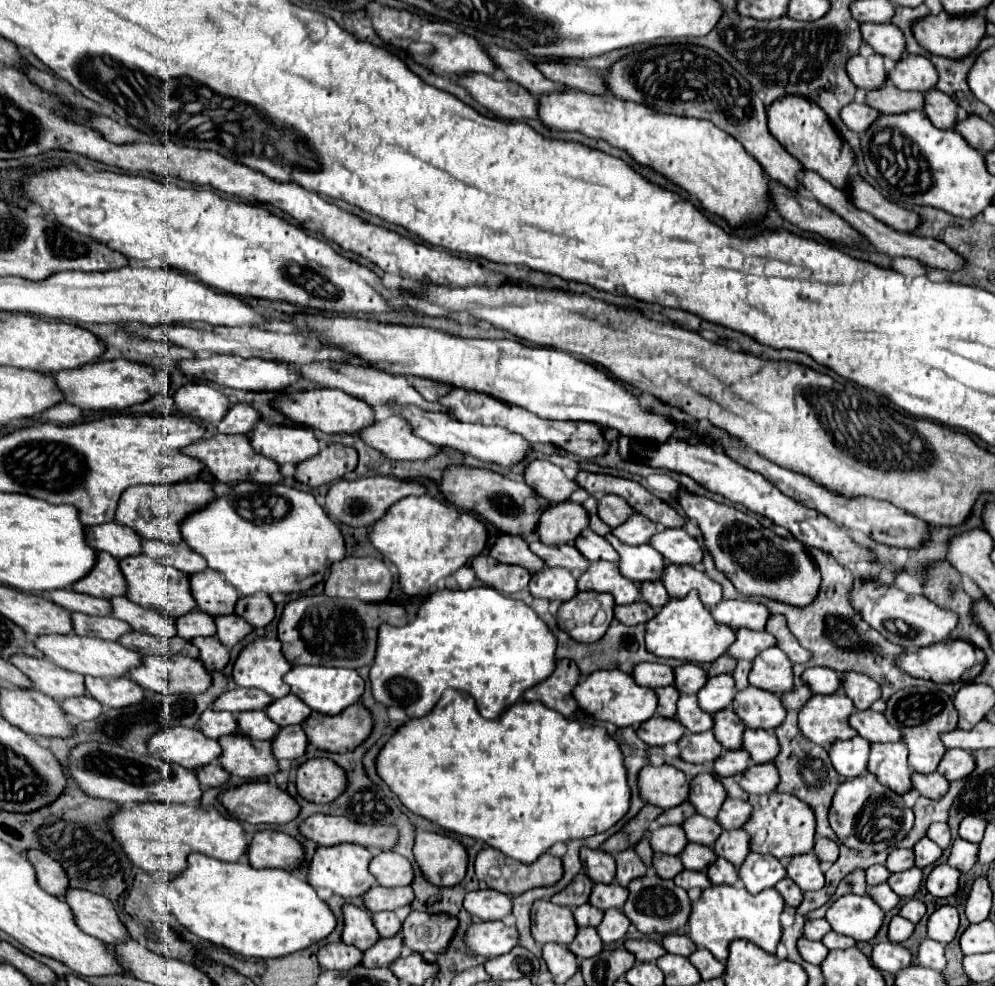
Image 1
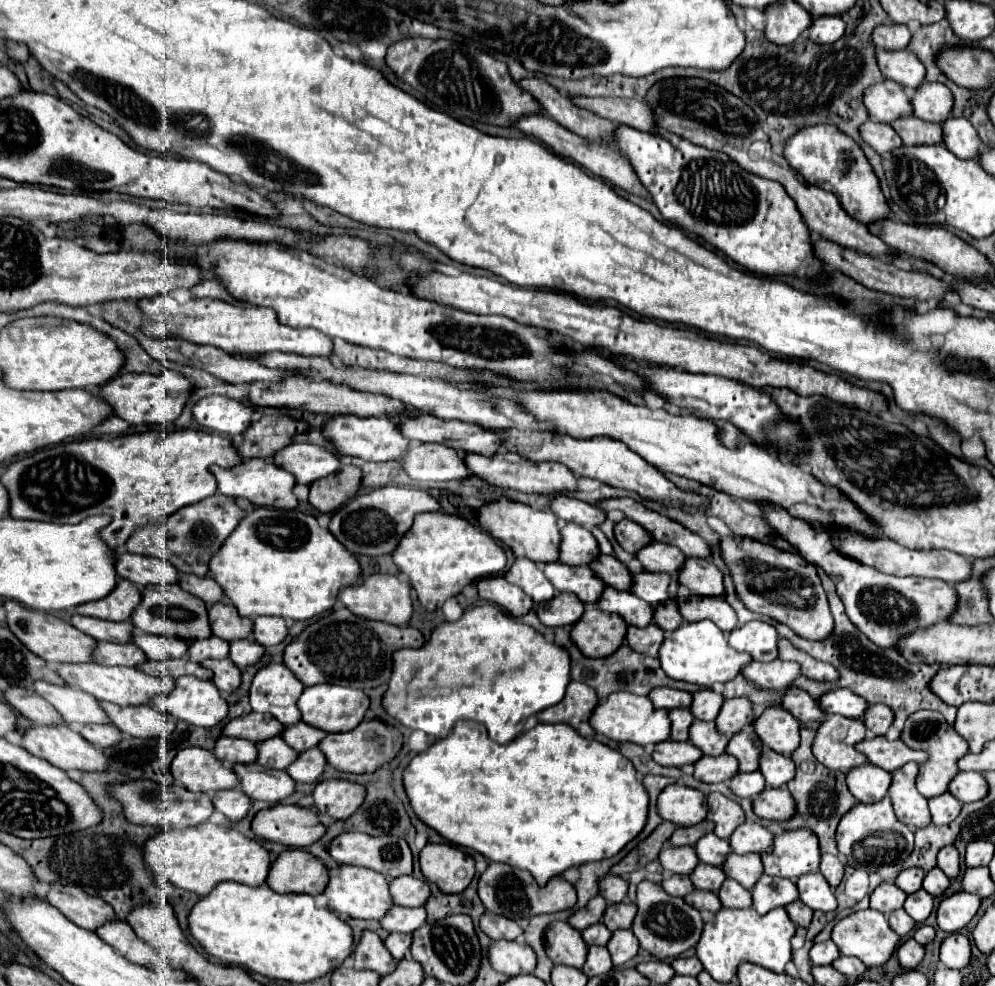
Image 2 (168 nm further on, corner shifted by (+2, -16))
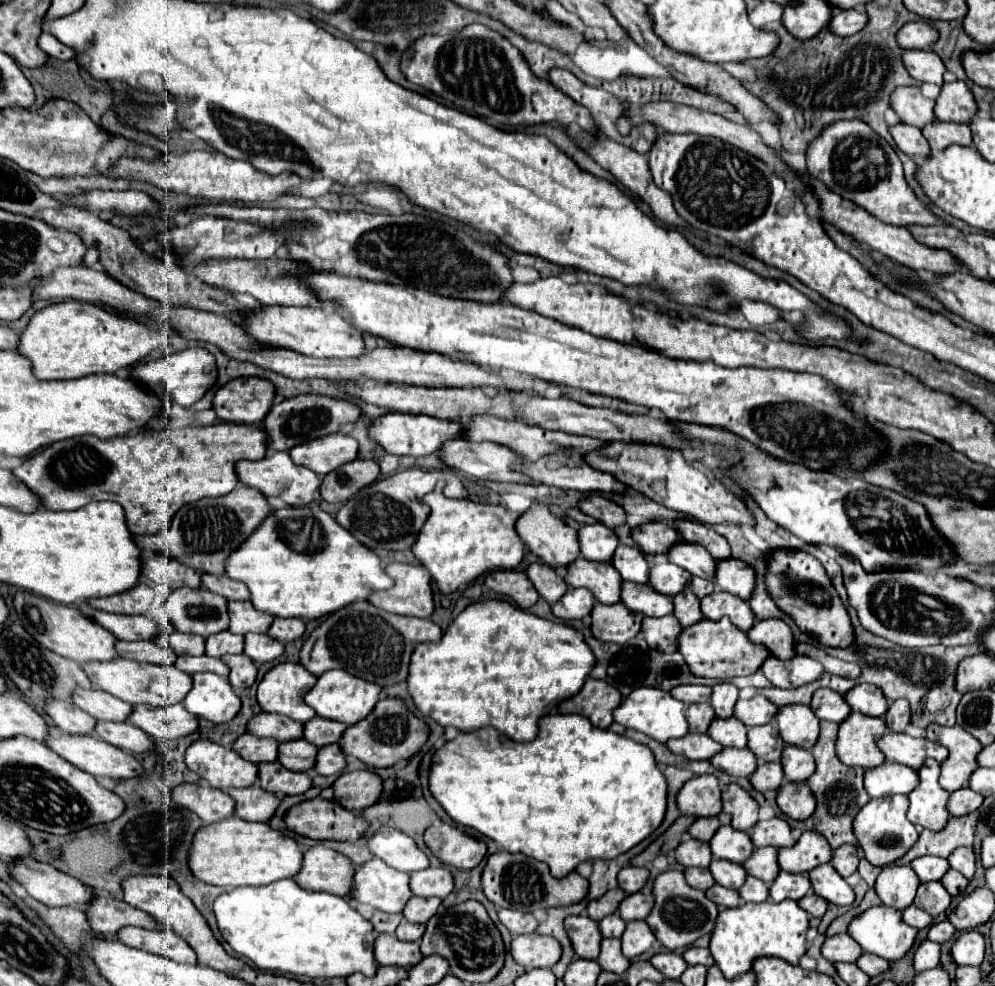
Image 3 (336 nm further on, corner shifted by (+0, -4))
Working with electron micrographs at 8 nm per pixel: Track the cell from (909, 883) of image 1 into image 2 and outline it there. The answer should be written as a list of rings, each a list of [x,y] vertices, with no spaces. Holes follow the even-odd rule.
[[[925,890],[913,892],[905,900],[905,912],[915,920],[915,922],[925,922],[929,914],[933,912],[933,896]]]

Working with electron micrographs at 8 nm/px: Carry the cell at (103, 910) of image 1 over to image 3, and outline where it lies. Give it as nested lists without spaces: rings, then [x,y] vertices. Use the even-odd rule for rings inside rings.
[[[125,926],[117,932],[117,940],[121,940],[127,946],[133,946],[133,948],[161,954],[175,962],[189,962],[189,964],[197,962],[197,956],[191,950],[191,946],[169,928],[167,930],[165,928],[163,930],[147,930],[147,928]]]

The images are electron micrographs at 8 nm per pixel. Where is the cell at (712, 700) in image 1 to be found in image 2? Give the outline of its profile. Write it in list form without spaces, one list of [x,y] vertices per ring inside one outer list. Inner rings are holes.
[[[733,698],[733,700],[725,700],[725,708],[721,708],[715,724],[719,732],[723,732],[725,736],[733,736],[743,728],[751,726],[755,718],[757,716],[753,704],[747,698]]]

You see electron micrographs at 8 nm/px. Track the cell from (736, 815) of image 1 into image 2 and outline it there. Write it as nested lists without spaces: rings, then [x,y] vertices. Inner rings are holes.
[[[747,820],[733,832],[733,836],[729,838],[729,844],[731,844],[731,850],[737,854],[747,854],[747,852],[761,854],[761,852],[773,850],[773,838],[775,836],[765,826]]]

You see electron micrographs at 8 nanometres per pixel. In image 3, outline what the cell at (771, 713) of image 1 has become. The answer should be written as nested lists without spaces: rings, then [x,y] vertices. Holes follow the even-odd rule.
[[[787,704],[781,706],[773,720],[779,728],[783,740],[791,746],[799,746],[811,750],[819,736],[819,718],[811,712],[809,706],[803,704]]]

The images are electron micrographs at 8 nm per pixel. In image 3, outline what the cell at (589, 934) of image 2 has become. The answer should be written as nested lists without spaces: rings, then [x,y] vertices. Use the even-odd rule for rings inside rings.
[[[611,914],[611,916],[605,916],[599,922],[599,930],[607,938],[621,938],[621,934],[625,930],[625,922],[623,922],[623,918],[619,914]]]

